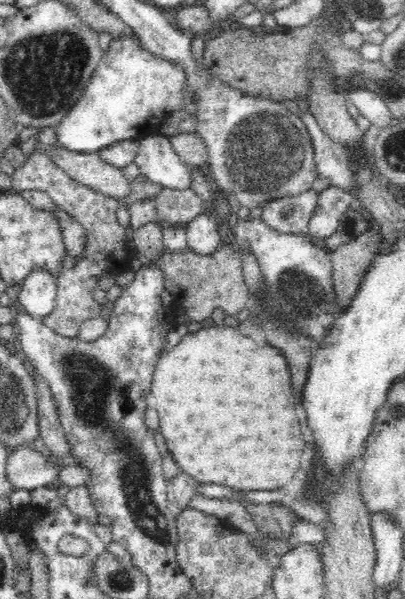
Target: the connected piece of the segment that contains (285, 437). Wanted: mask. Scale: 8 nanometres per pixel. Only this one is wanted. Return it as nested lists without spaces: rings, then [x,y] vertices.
[[[215,324],[209,328],[203,327],[194,334],[187,333],[176,346],[165,350],[159,357],[154,368],[151,386],[152,400],[159,398],[159,408],[157,408],[159,418],[161,418],[159,430],[165,436],[168,450],[171,451],[171,455],[173,455],[173,459],[179,465],[181,471],[185,471],[200,484],[223,484],[223,486],[241,491],[275,490],[275,488],[283,488],[289,480],[295,478],[295,474],[301,466],[301,454],[303,454],[303,448],[305,448],[305,440],[301,438],[301,424],[299,424],[299,418],[295,414],[297,398],[295,398],[293,388],[291,388],[287,360],[279,354],[277,348],[273,348],[272,344],[259,346],[255,340],[251,340],[247,336],[249,335],[244,334],[239,327],[233,328]]]

